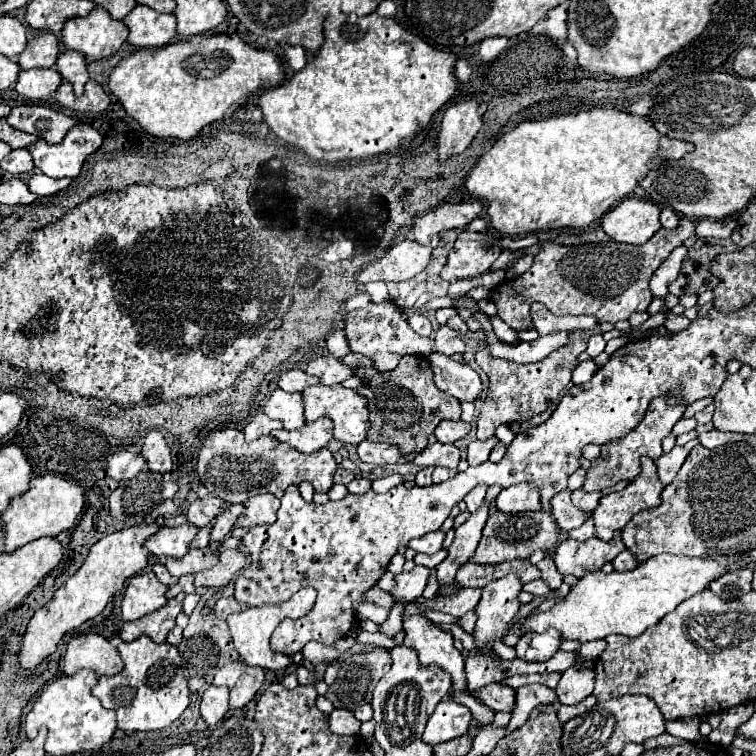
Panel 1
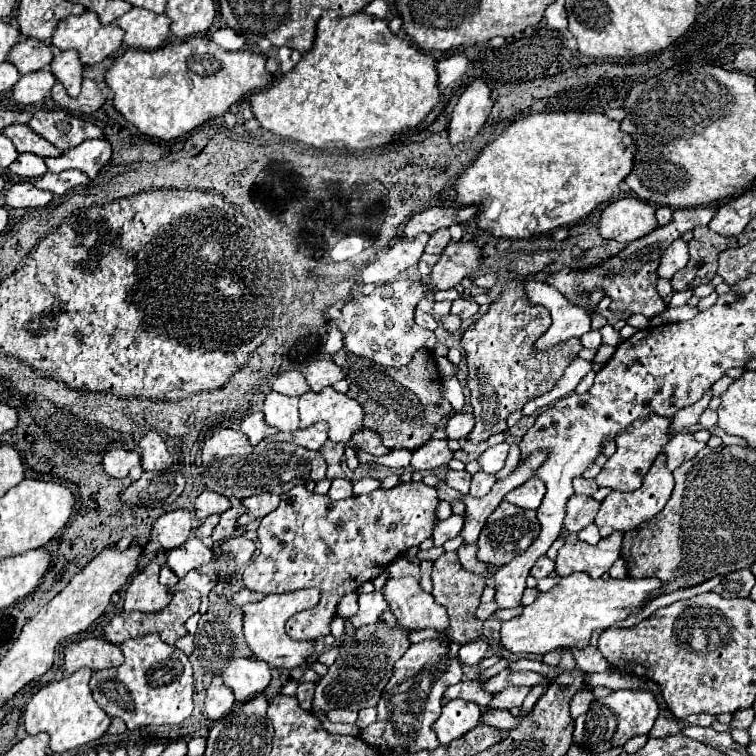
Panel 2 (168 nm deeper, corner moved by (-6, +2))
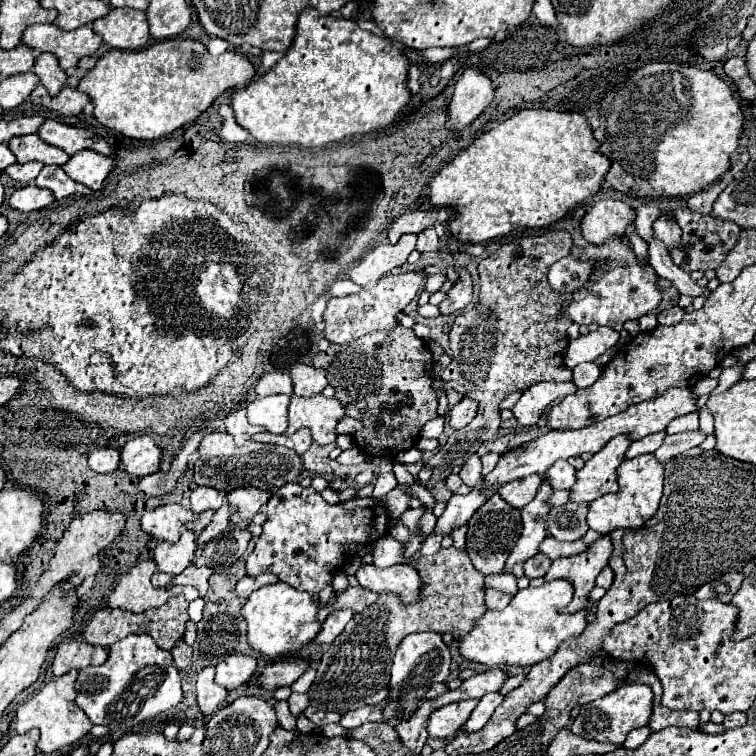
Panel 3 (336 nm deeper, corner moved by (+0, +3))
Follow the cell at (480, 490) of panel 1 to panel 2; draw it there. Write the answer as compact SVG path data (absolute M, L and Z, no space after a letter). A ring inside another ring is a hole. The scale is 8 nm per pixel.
M483 471L473 473L471 475L471 491L469 491L469 495L473 495L473 497L485 497L495 481L497 481L495 475L489 475L489 473L483 473Z

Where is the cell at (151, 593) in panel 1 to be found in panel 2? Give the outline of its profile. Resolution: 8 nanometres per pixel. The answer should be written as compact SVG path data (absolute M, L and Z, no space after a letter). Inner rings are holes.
M149 563L133 577L123 599L125 611L157 613L171 603L173 593L159 583L159 569L157 563Z

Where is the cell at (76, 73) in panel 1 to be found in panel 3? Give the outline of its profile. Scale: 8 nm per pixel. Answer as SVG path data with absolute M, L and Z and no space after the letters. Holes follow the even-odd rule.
M39 54L37 62L33 66L33 72L37 72L41 84L53 96L57 96L61 92L61 88L65 86L65 82L67 82L67 74L59 66L59 58L55 58L55 54Z

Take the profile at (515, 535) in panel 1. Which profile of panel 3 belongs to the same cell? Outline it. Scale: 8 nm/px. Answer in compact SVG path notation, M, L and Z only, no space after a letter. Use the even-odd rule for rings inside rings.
M493 494L479 510L473 514L473 518L467 522L467 554L473 562L473 566L483 574L497 574L503 572L505 560L515 546L515 542L521 536L523 522L521 522L521 510L505 504L505 500L499 494Z

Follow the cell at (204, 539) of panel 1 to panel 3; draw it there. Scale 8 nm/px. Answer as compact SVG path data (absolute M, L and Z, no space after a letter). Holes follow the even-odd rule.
M205 510L205 512L201 512L193 522L187 522L187 524L185 524L185 528L189 528L189 530L191 530L191 532L195 532L195 534L199 534L201 530L205 530L205 528L209 526L211 518L213 518L213 512Z

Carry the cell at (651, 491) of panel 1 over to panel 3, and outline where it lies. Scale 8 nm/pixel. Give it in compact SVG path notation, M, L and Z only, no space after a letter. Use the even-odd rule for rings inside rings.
M643 454L631 460L625 460L619 466L619 492L605 494L589 504L587 524L599 534L609 534L617 528L639 528L647 522L659 506L663 496L663 464L653 454Z

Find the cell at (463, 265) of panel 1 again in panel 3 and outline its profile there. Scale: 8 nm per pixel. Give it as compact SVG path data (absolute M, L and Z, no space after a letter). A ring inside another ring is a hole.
M419 270L385 276L375 284L365 286L361 292L345 298L331 298L327 304L327 310L323 314L325 320L325 338L333 344L347 344L351 340L357 340L363 334L375 332L375 330L393 330L399 326L397 314L425 288L427 276Z

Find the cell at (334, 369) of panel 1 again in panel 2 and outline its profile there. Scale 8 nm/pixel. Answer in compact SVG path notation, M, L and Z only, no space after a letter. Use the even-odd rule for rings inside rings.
M315 361L305 369L307 385L315 393L333 385L335 381L341 381L343 377L345 377L345 371L341 367L337 367L333 361Z

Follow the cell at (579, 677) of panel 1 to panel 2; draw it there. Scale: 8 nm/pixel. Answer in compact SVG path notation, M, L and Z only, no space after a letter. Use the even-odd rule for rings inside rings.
M579 691L577 697L571 701L571 715L573 715L573 719L577 719L577 717L583 715L583 713L587 713L591 701L593 701L591 691L583 691L583 693Z

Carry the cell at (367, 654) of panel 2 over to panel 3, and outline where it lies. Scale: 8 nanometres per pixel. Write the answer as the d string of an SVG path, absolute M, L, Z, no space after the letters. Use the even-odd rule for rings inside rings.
M455 546L447 548L447 550L439 550L433 556L421 556L415 564L415 570L421 576L423 582L423 600L419 604L413 606L401 606L397 602L397 598L393 598L393 594L381 594L377 598L375 604L367 606L363 612L355 614L353 622L349 622L349 626L345 626L345 630L325 648L321 660L319 660L319 668L317 668L317 676L309 688L309 698L311 698L311 706L317 710L335 710L335 712L349 712L367 704L379 704L387 698L387 690L389 690L389 670L391 670L391 660L393 654L399 646L399 642L411 634L411 632L449 632L453 634L455 640L463 638L465 634L469 634L473 630L473 626L477 624L477 620L485 614L485 576L475 570L475 566L471 564L471 558L467 556L465 550L457 550Z

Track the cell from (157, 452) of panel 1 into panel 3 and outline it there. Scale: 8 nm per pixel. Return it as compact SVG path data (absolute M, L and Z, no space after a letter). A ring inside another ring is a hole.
M135 436L121 448L121 462L129 474L143 478L159 470L161 450L151 436Z

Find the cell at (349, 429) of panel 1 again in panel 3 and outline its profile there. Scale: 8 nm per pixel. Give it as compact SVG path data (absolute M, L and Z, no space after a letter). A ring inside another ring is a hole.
M323 394L291 396L289 428L285 434L309 428L317 444L331 444L337 438L335 426L343 416L345 410L337 398L325 398Z

